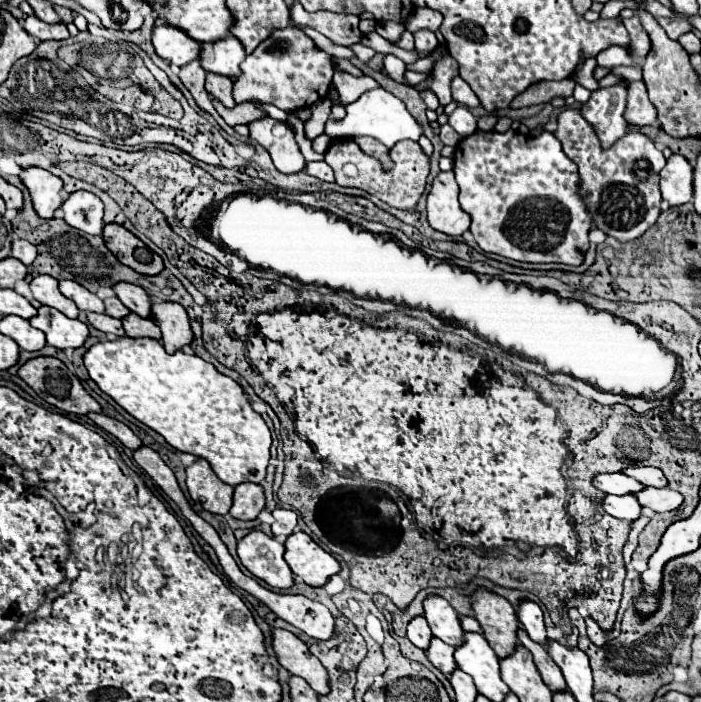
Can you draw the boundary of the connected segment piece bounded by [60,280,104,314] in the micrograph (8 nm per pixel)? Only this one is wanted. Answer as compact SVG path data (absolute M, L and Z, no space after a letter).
M62 280L60 282L60 292L66 298L74 300L76 306L80 310L84 310L84 312L100 312L100 314L104 312L104 302L96 294L88 292L84 286L80 286L80 284L72 282L72 280Z

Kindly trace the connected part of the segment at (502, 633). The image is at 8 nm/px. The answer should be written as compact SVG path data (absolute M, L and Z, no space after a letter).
M478 590L472 596L472 608L476 614L476 620L480 622L484 630L484 638L494 648L500 660L512 656L512 652L518 646L518 616L512 608L512 604L488 590Z

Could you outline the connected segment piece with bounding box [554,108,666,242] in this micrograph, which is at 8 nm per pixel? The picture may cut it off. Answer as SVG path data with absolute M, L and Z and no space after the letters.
M566 108L558 116L558 130L554 136L560 140L564 154L578 166L582 180L580 196L592 212L594 224L620 242L640 238L660 216L662 196L658 188L658 174L664 168L666 158L654 142L640 132L628 130L612 148L602 150L592 126L580 118L578 110L572 108Z

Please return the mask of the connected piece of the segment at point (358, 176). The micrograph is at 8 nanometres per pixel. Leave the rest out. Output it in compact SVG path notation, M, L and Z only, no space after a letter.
M336 140L326 150L326 164L334 170L336 184L360 188L394 208L412 210L418 204L418 200L424 192L424 186L426 186L426 176L430 170L428 156L422 152L420 144L416 144L412 140L404 140L404 142L396 144L394 148L390 148L390 158L394 162L394 170L384 172L380 168L380 164L376 164L376 160L372 160L370 156L364 156L364 152L360 152L360 148L356 148L356 144L352 144L352 140Z

